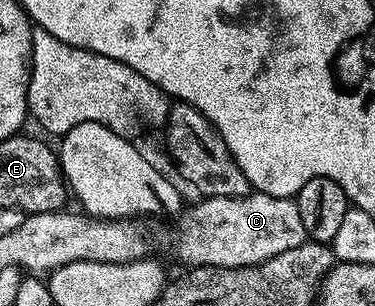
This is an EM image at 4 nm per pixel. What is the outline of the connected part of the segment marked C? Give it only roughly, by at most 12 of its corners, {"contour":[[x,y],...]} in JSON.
{"contour":[[207,196],[176,217],[185,266],[242,268],[307,239],[296,199]]}

